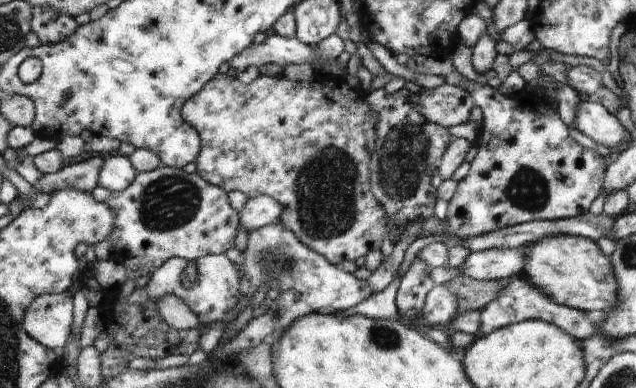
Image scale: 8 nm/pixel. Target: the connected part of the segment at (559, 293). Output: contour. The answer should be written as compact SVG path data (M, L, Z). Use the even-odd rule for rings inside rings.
M551 236L527 246L523 276L549 299L573 309L611 312L618 302L618 278L611 258L584 237Z

